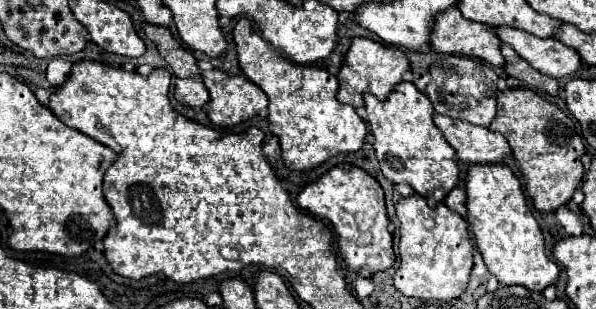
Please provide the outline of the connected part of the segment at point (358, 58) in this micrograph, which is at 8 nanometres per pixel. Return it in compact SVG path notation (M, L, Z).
M354 38L338 74L338 82L340 82L338 100L354 108L362 106L362 92L374 92L378 100L386 100L390 90L398 82L402 82L402 74L406 70L408 70L408 58L400 48L390 48L370 38Z

